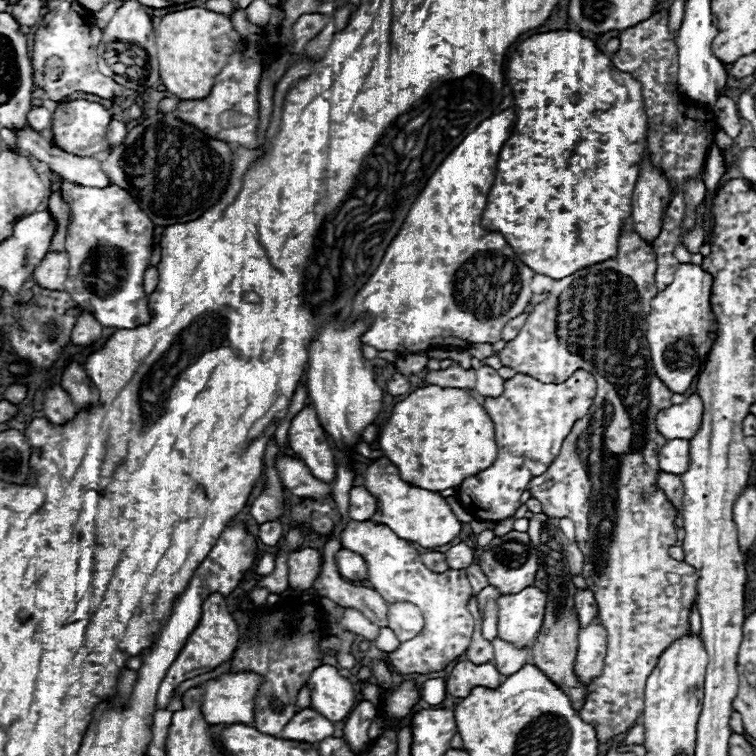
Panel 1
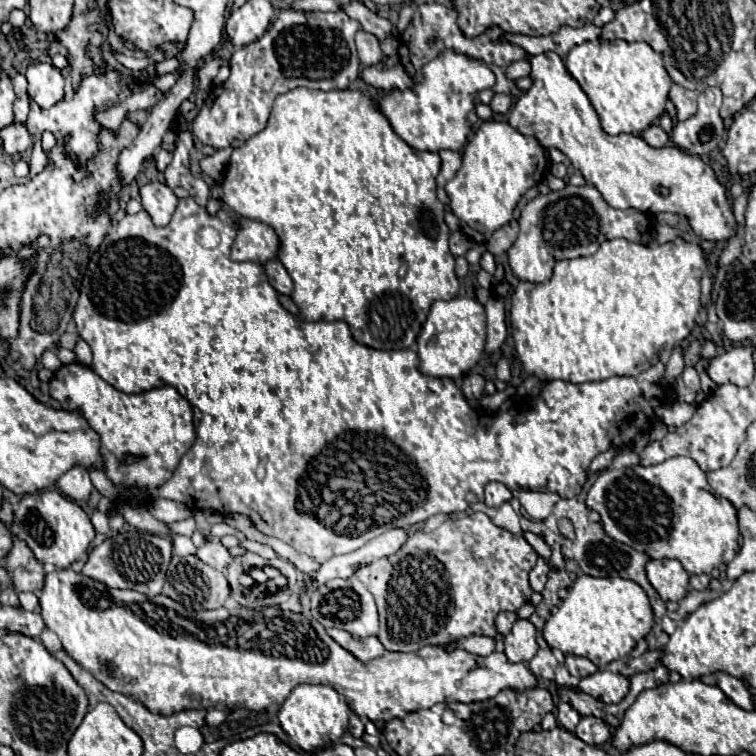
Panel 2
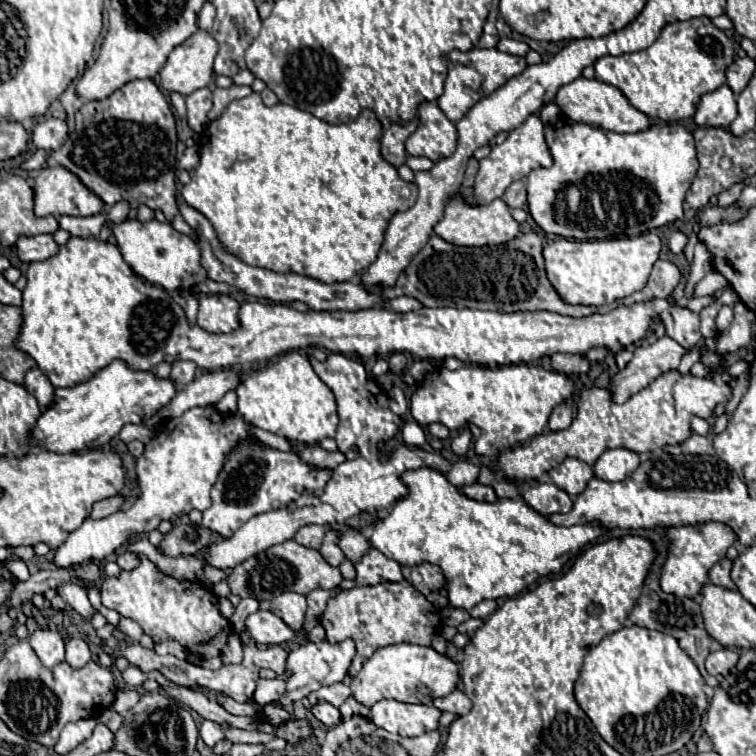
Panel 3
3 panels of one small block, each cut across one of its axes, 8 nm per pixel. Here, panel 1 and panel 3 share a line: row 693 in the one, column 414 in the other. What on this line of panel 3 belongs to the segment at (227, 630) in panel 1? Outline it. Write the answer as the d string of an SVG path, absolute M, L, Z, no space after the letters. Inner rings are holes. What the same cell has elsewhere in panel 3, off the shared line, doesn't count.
M408 156L408 158L406 158L406 166L412 168L414 172L430 170L430 168L432 168L432 160L428 160L428 158L414 158L414 156Z

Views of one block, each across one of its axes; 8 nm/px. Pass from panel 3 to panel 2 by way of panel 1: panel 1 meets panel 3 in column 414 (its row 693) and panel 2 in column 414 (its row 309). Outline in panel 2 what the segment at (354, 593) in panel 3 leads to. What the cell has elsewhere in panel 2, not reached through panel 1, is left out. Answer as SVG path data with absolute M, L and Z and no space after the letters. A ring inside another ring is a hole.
M474 512L458 520L446 520L430 534L414 532L408 542L392 556L380 558L368 566L362 566L354 576L372 592L380 612L378 638L386 650L414 652L422 646L440 646L454 638L464 636L496 636L494 618L498 612L518 612L532 596L528 584L528 572L534 568L538 554L524 540L504 528L492 524L492 520Z

